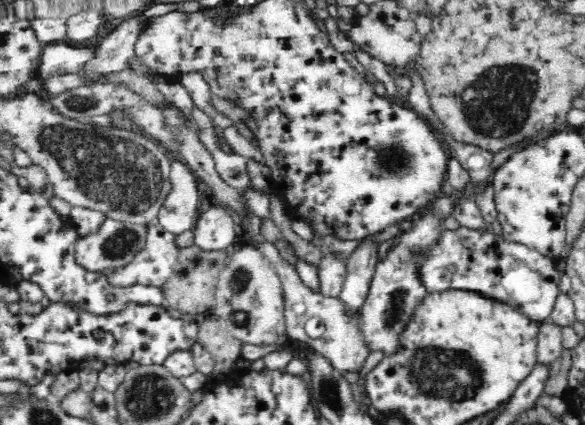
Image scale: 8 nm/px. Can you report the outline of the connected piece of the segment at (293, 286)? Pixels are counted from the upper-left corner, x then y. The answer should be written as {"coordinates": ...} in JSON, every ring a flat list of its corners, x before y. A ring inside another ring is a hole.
{"coordinates":[[250,211,247,214,247,221,249,221,246,227,248,236,255,239,254,246,267,257,267,260,272,262,281,279,285,299,286,334,289,339,305,342,310,348,325,357,337,370,349,372,363,366,369,352,362,341,360,326,358,325,359,316,345,314,338,298,323,296,319,291,313,291,312,288,309,288,301,280,292,265,279,255,275,245,263,238,260,230,261,219,255,213],[253,233,255,233,255,236,252,236],[309,320,323,324,322,336,313,338,307,332,307,322]]}

